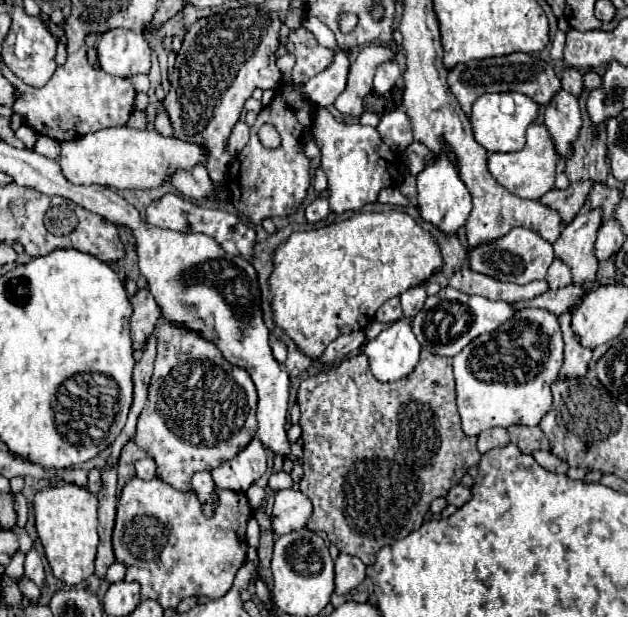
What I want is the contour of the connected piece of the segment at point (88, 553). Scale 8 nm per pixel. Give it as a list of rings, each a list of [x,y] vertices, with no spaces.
[[[68,483],[64,487],[48,487],[34,497],[36,531],[44,545],[46,559],[54,577],[68,585],[78,585],[94,575],[94,559],[98,547],[98,499],[90,491]]]

